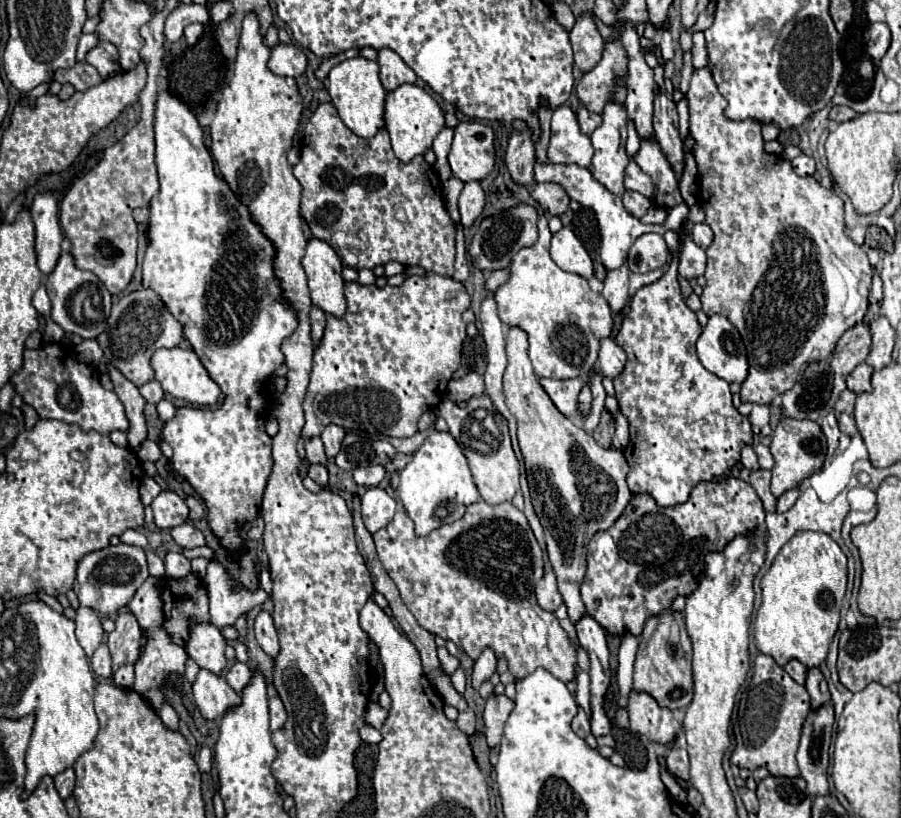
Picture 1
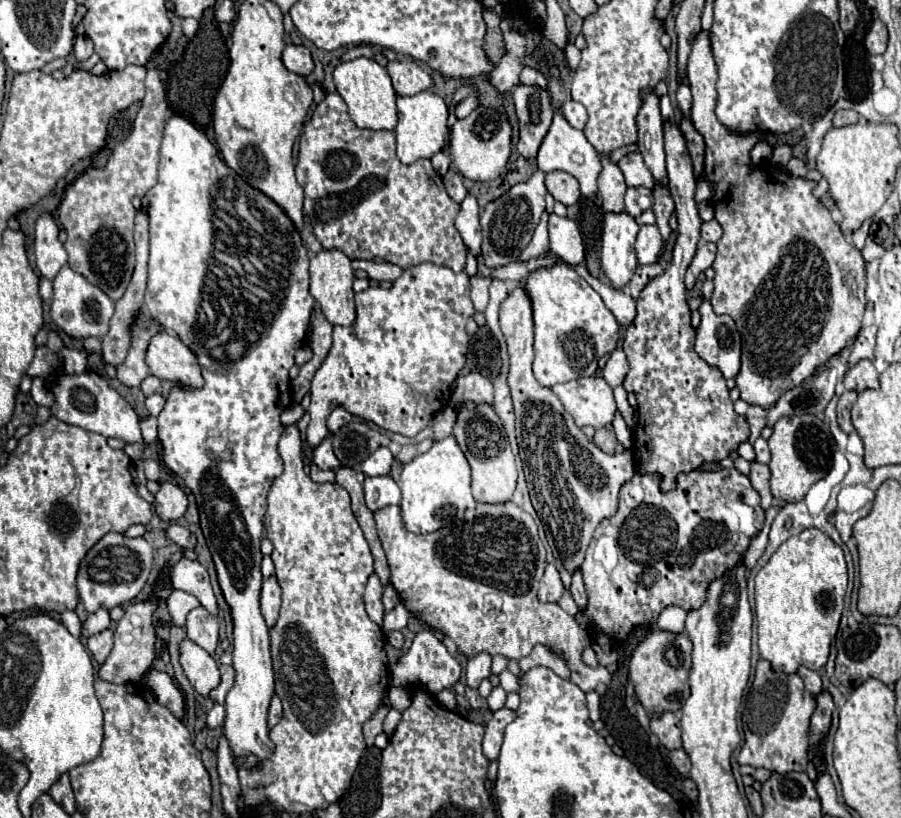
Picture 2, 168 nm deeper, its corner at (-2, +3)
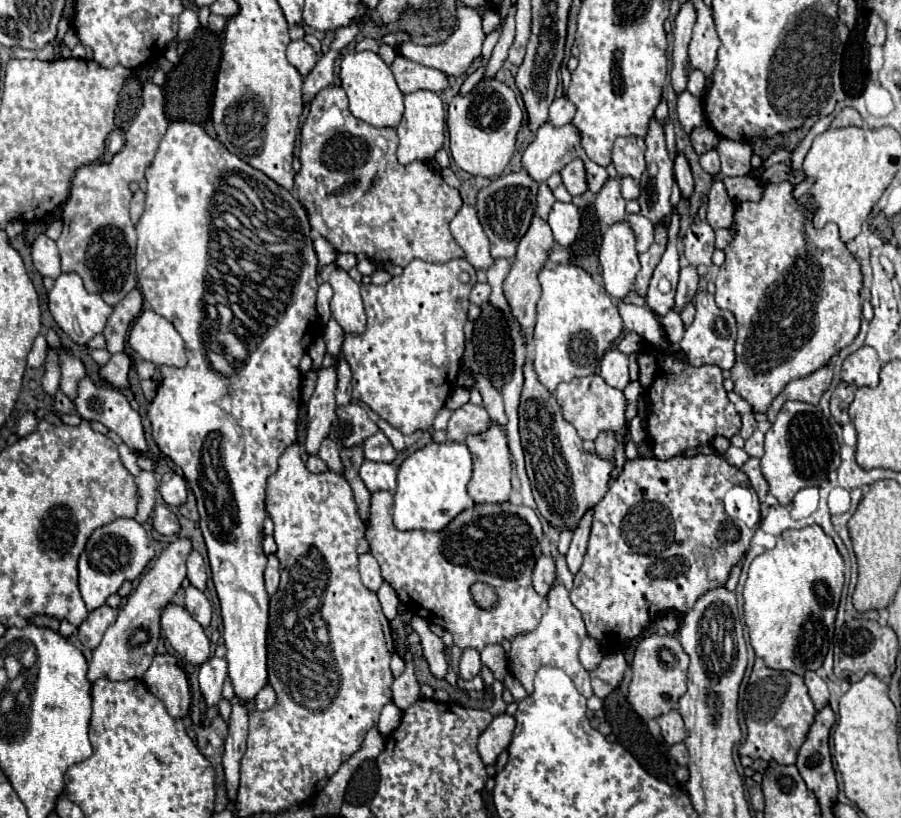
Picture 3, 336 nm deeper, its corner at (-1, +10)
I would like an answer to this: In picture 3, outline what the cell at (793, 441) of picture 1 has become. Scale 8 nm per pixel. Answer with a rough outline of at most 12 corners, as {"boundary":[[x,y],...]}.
{"boundary":[[786,401],[760,459],[788,505],[840,465],[822,409]]}

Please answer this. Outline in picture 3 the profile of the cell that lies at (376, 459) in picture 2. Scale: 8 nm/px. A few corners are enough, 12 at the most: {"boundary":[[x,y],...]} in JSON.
{"boundary":[[382,431],[364,441],[370,461],[392,463],[396,449]]}

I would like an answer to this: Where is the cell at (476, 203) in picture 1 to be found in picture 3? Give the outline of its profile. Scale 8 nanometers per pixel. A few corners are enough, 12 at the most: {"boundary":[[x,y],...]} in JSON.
{"boundary":[[464,205],[450,223],[474,269],[494,263],[476,209]]}

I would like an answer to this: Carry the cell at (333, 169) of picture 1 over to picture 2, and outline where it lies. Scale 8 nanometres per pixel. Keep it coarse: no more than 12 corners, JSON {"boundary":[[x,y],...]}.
{"boundary":[[339,94],[295,174],[323,248],[465,270],[431,160],[357,128]]}

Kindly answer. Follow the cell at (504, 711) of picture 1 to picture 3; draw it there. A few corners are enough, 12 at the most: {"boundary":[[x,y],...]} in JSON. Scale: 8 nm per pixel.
{"boundary":[[498,715],[478,739],[484,765],[510,745],[516,721]]}

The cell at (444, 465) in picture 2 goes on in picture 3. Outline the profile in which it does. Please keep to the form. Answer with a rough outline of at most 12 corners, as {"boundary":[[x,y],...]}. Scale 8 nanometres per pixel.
{"boundary":[[464,443],[406,457],[396,529],[442,531],[474,507]]}

